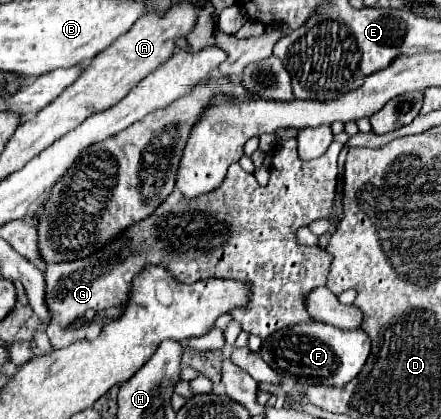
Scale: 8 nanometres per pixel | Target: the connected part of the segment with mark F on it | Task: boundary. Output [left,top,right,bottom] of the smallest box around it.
[260,321,372,387]

